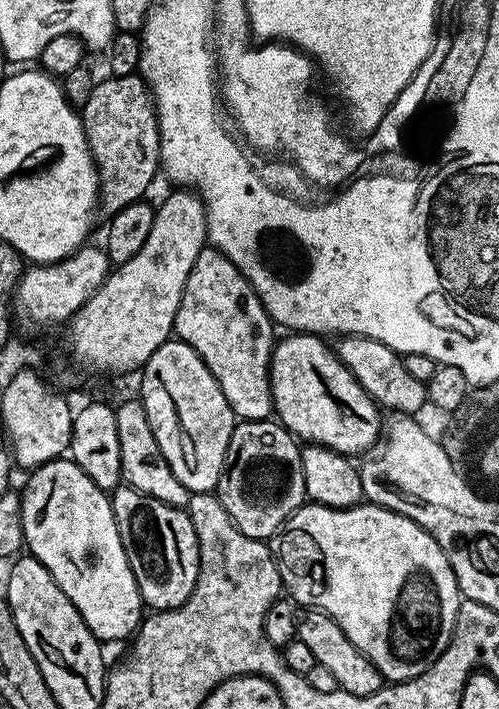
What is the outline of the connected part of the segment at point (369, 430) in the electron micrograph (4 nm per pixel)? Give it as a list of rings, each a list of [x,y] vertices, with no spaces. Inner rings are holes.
[[[288,334],[285,340],[277,339],[272,350],[272,361],[268,363],[268,381],[272,391],[272,410],[297,441],[321,444],[323,448],[333,448],[346,457],[356,458],[359,452],[368,454],[377,447],[382,436],[382,409],[375,400],[358,386],[358,378],[342,366],[331,347],[323,344],[316,334]]]

